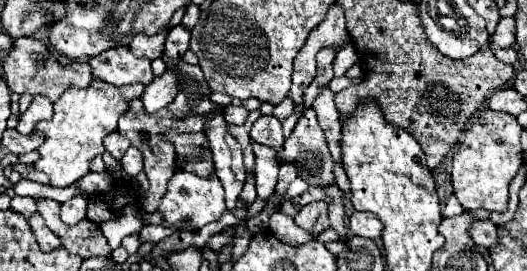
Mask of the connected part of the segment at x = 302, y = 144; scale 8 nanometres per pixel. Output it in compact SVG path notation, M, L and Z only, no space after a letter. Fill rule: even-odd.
M310 109L304 111L300 121L294 127L294 133L284 141L284 147L278 151L278 157L298 163L300 177L314 185L334 183L332 175L332 155L326 147L324 133L316 121L316 113Z

